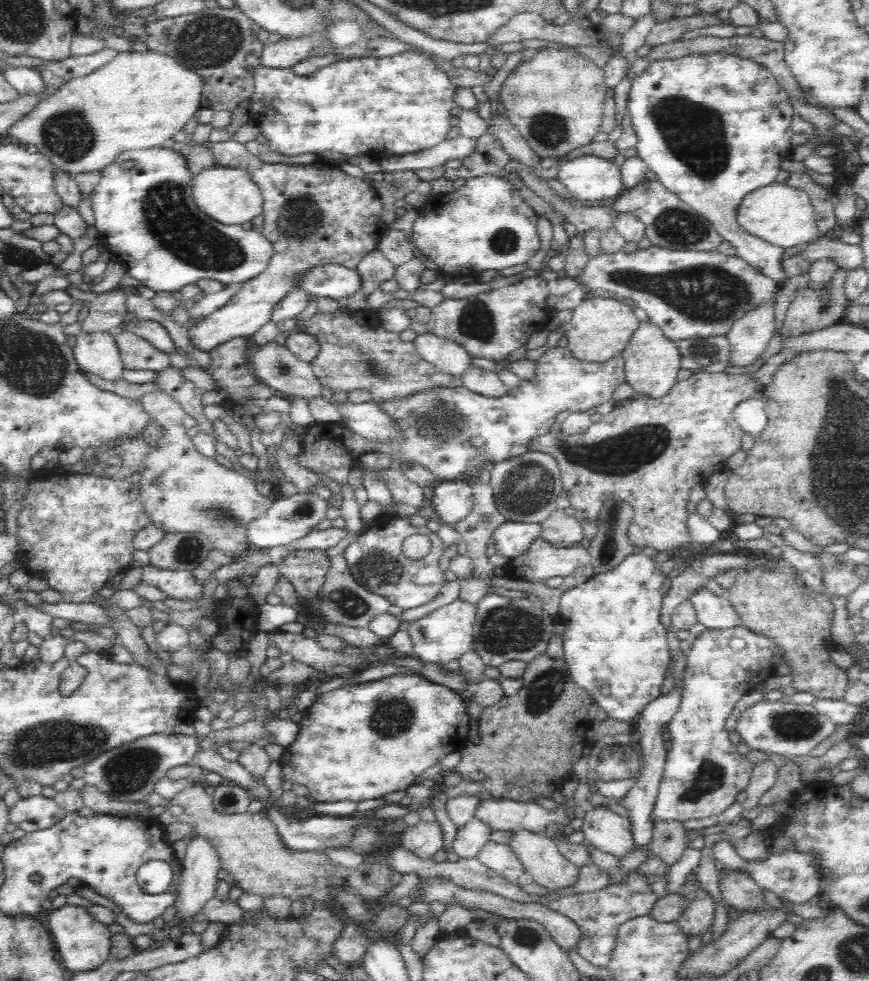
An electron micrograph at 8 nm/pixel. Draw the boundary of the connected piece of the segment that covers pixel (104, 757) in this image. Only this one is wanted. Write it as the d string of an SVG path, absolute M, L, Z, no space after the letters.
M205 706L198 708L196 719L191 723L196 729L195 735L186 734L152 734L138 738L130 744L124 744L118 748L99 754L82 766L83 779L86 783L95 786L98 790L120 802L138 802L144 796L153 792L154 783L171 768L180 765L188 765L199 750L198 743L211 733L212 714Z

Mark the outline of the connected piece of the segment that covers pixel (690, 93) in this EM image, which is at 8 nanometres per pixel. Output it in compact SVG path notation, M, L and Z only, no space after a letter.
M716 50L706 54L696 53L673 59L664 58L662 60L654 60L654 62L649 64L647 69L631 82L627 113L632 120L632 128L639 139L637 143L638 157L644 161L650 171L656 174L656 178L662 182L666 190L679 196L682 202L685 202L695 213L703 217L708 224L714 226L716 233L718 233L726 243L729 243L736 249L736 255L750 264L751 267L762 271L762 274L774 280L781 288L784 282L788 280L782 270L782 254L784 254L784 250L760 238L753 237L748 232L745 232L738 224L738 221L736 221L736 210L738 210L740 202L742 202L750 192L775 183L776 177L781 171L782 162L785 159L790 159L791 156L790 152L792 151L792 147L790 140L795 134L791 130L791 121L793 120L795 111L791 104L791 98L782 91L774 75L766 67L758 63L758 61L740 57L726 51Z

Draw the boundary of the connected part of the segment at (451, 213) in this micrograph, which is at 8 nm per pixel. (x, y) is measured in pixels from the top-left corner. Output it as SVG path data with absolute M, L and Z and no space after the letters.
M492 174L466 179L461 188L443 194L433 194L426 197L420 208L420 216L414 222L409 236L414 249L432 260L441 273L470 274L470 272L484 272L484 270L502 270L508 266L525 264L540 249L540 236L537 232L539 215L534 212L520 193L507 180Z

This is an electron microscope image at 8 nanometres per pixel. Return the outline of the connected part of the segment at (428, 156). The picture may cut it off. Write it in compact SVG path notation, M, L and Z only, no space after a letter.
M456 136L444 140L434 148L405 156L390 156L378 161L382 173L400 172L406 170L420 170L420 168L435 168L446 165L451 160L464 161L471 156L477 148L477 140Z

